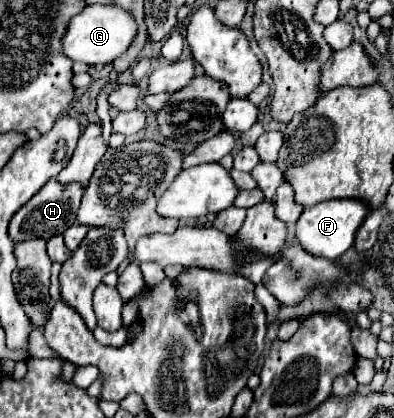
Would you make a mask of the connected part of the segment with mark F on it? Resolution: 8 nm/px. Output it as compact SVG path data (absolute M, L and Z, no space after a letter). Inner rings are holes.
M330 200L326 204L306 208L296 222L296 242L314 256L338 260L354 244L356 230L360 228L368 212L370 210L366 208L366 204L362 204L362 200Z

